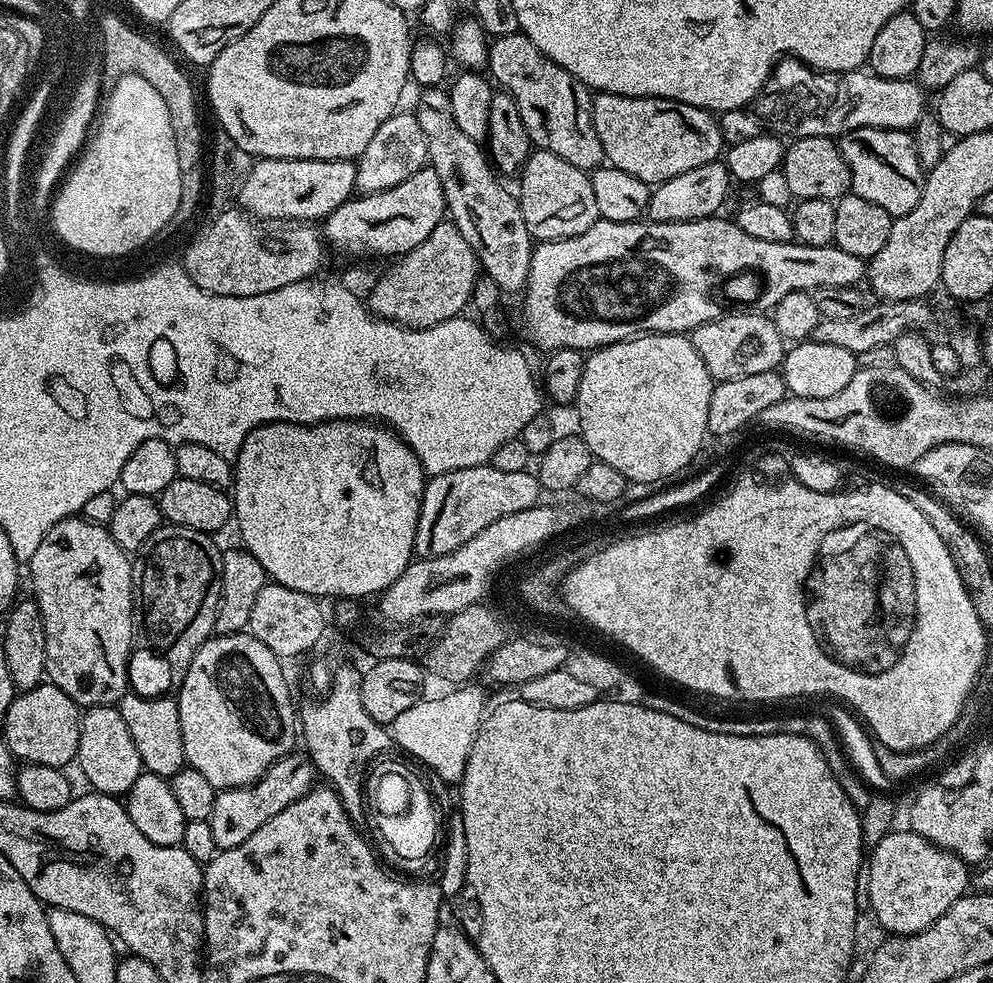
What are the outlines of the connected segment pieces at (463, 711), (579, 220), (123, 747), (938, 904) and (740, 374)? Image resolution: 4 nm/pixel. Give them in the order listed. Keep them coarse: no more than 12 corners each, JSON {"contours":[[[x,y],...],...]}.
{"contours":[[[481,685],[418,700],[393,743],[459,783],[488,708]],[[529,151],[518,199],[533,241],[600,219],[591,175]],[[119,707],[80,717],[88,788],[123,797],[145,771]],[[889,830],[866,864],[867,907],[909,936],[969,891],[970,868]],[[759,312],[690,333],[713,381],[777,371],[786,342]]]}

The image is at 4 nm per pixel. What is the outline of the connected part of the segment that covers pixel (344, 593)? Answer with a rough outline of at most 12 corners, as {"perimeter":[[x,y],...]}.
{"perimeter":[[379,422],[260,424],[239,543],[307,596],[385,592],[426,473]]}

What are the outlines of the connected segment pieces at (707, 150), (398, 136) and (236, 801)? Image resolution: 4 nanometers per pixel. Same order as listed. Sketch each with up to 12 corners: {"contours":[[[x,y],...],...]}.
{"contours":[[[601,92],[607,163],[649,186],[725,147],[698,106]],[[415,113],[378,126],[356,192],[390,190],[429,163]],[[289,754],[245,788],[217,791],[217,849],[246,842],[298,802],[318,773]]]}

